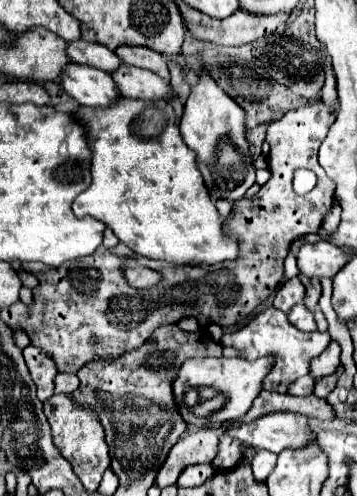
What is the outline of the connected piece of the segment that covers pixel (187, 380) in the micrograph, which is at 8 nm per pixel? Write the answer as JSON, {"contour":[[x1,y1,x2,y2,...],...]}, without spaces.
{"contour":[[189,358,183,362,183,366,177,372,177,378,173,380,173,396,175,396,175,402,181,404,187,388,209,386,209,388,217,390,219,394,225,394,225,406,211,416,211,422,221,424,227,420,235,420,235,418,241,418,243,414,247,414,247,410,251,408,251,402,255,400,257,392,261,390,261,382,263,382,265,374,269,372,269,368,271,368,269,358,261,358,261,360,253,360,253,362,241,360,241,358]]}

